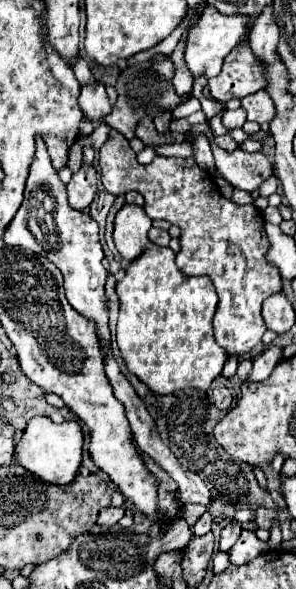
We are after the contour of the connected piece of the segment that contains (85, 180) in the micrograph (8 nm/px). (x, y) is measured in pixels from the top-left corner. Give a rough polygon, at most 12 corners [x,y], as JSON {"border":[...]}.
{"border":[[83,164],[67,184],[69,204],[85,210],[97,192],[95,168]]}

